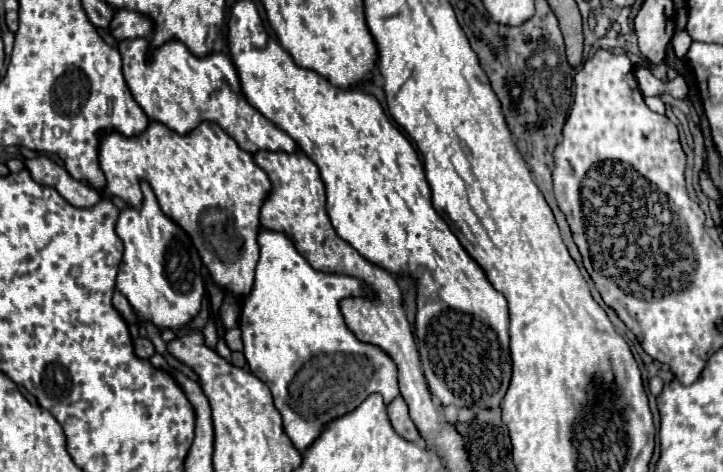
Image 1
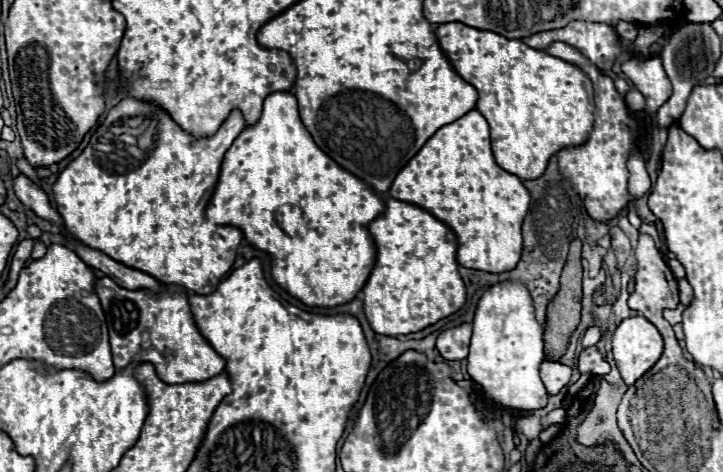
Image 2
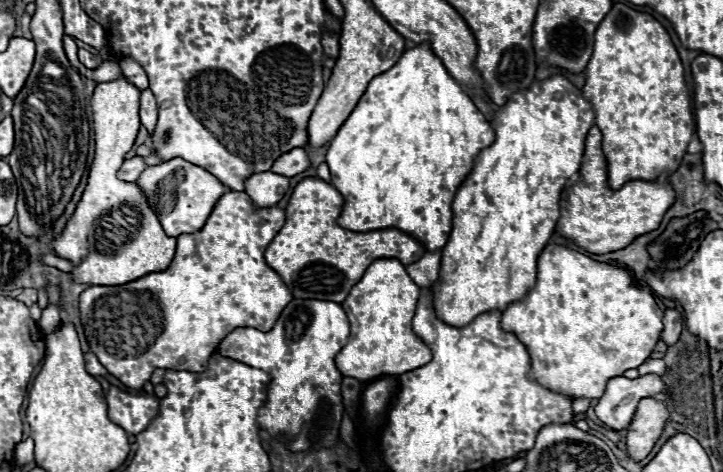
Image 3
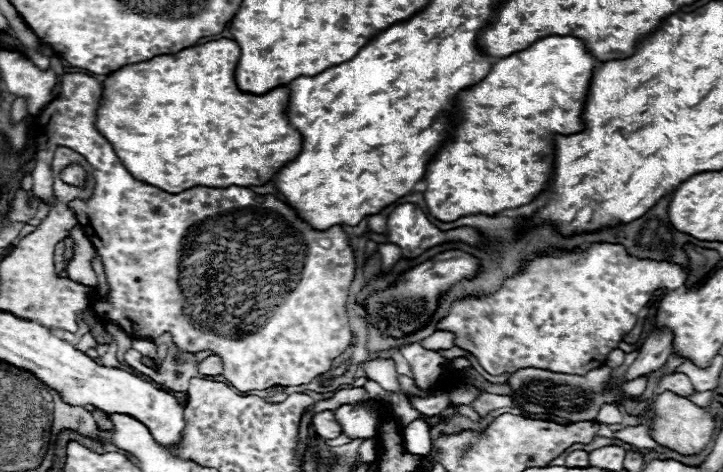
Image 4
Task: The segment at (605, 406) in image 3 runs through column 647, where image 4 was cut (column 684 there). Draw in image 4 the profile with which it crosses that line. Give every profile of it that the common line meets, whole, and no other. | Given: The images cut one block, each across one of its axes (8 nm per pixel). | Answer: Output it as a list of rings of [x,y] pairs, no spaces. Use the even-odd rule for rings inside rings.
[[[676,372],[672,376],[664,376],[654,388],[653,397],[667,390],[678,394],[678,396],[682,396],[682,398],[688,398],[688,396],[692,396],[696,392],[694,386],[692,386],[692,382],[688,380],[688,376],[680,374],[680,372]]]

